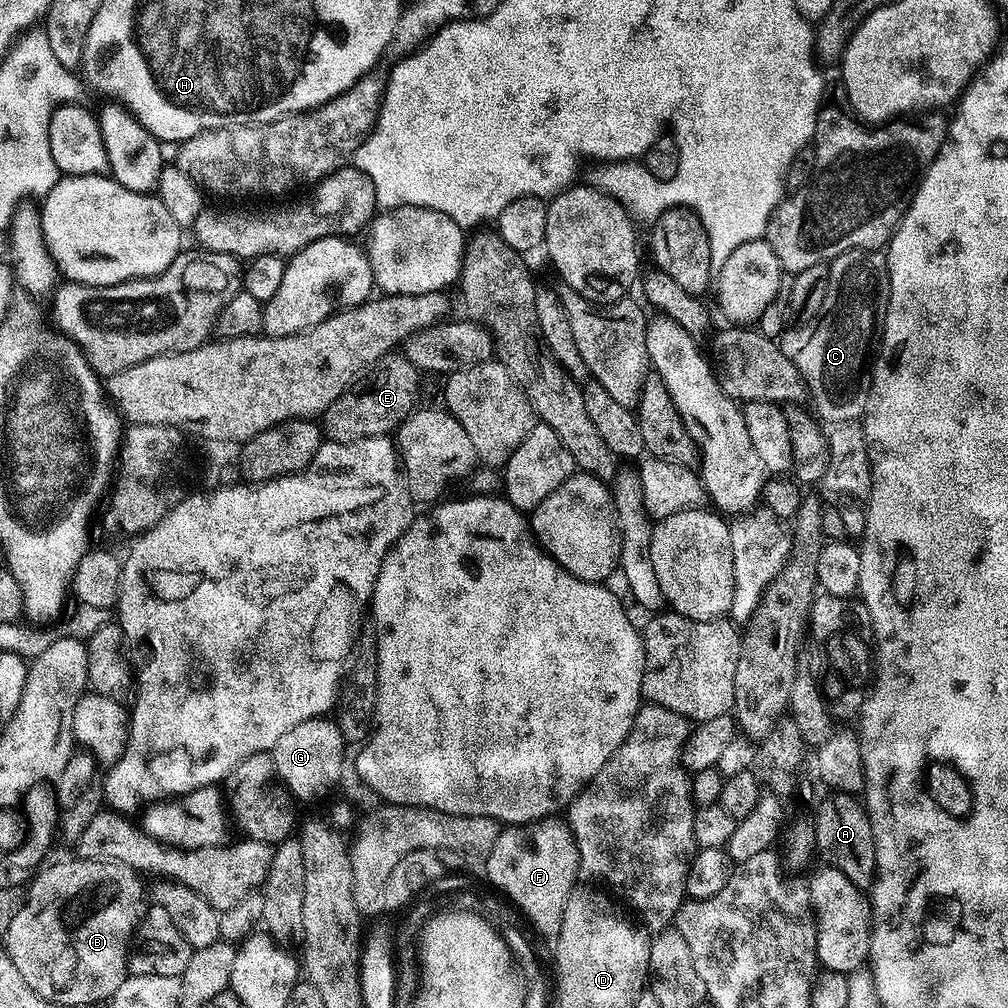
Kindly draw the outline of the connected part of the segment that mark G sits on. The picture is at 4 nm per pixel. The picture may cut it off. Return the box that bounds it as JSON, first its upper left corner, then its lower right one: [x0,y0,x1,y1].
[271,717,348,800]

